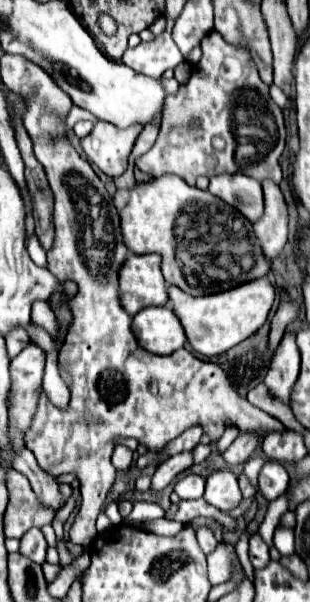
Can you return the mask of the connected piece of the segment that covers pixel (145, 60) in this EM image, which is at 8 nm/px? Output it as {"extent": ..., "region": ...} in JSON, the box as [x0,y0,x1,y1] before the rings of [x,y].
{"extent":[121,20,183,80],"region":[[[167,20],[165,32],[159,34],[155,40],[141,42],[137,48],[127,48],[121,58],[123,64],[155,80],[159,80],[165,70],[175,68],[183,60],[183,54],[179,54],[179,48],[171,38],[173,24],[173,20]]]}

